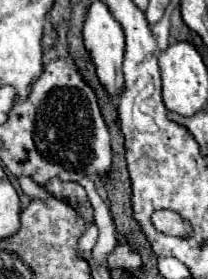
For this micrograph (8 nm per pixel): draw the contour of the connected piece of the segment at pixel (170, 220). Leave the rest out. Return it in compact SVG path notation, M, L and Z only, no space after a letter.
M157 210L151 220L153 220L153 226L159 232L165 232L165 234L171 234L171 236L179 236L179 238L191 236L191 224L187 224L187 220L183 220L177 212Z

